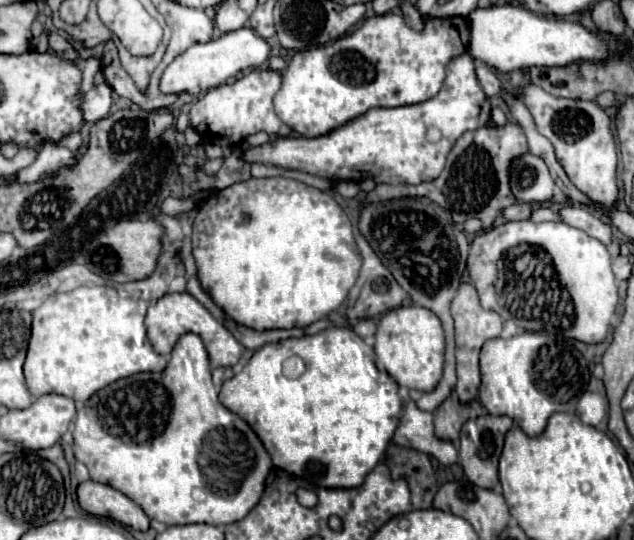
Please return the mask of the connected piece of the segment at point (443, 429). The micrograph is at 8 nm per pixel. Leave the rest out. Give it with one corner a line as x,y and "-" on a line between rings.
452,392
448,400
440,404
440,408
434,412
434,434
440,440
450,440
452,444
458,444
458,434
462,424
468,420
468,406
462,406

